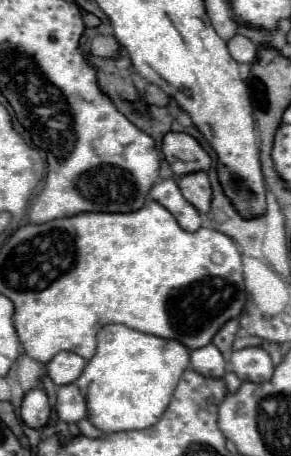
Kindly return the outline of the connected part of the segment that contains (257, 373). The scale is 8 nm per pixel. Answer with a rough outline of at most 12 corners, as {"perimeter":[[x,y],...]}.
{"perimeter":[[261,346],[231,354],[231,372],[241,380],[267,382],[271,356]]}

